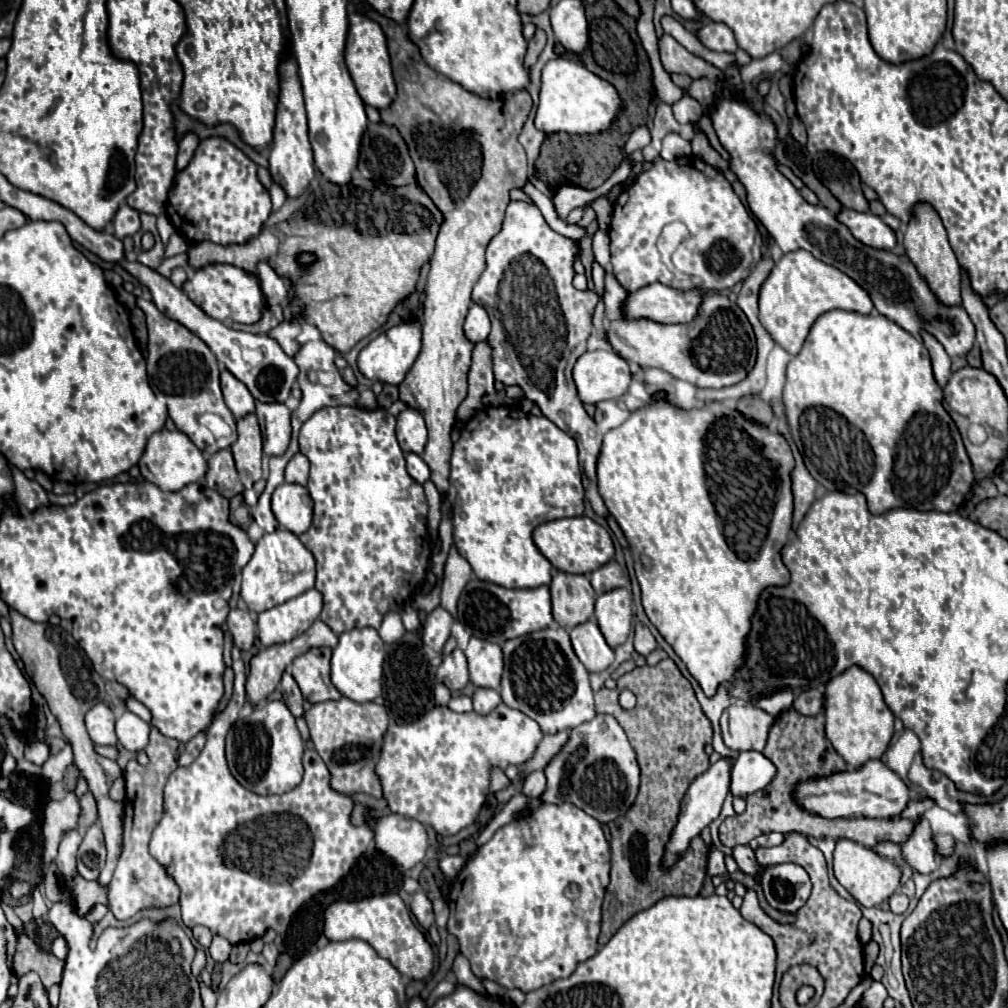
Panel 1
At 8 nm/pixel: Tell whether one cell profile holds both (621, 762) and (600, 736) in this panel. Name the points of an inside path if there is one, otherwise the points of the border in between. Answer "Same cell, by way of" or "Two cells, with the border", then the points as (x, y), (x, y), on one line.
Same cell, by way of (610, 750)

